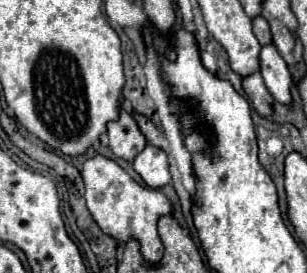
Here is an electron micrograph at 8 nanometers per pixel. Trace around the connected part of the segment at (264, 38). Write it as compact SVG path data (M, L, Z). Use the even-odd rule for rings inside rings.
M255 16L253 18L253 32L257 36L257 40L261 44L269 44L271 42L271 32L269 32L269 24L263 16Z

